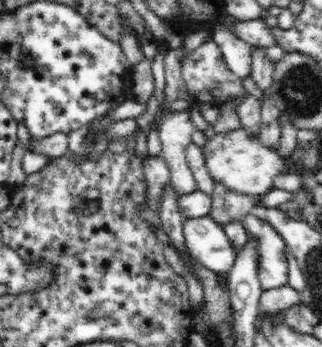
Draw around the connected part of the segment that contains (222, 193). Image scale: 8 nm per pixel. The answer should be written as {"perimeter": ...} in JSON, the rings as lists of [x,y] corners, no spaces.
{"perimeter":[[[220,180],[213,182],[212,211],[210,218],[218,222],[222,227],[234,220],[243,219],[248,211],[254,207],[254,203],[259,200],[259,196],[240,194],[222,185]]]}

